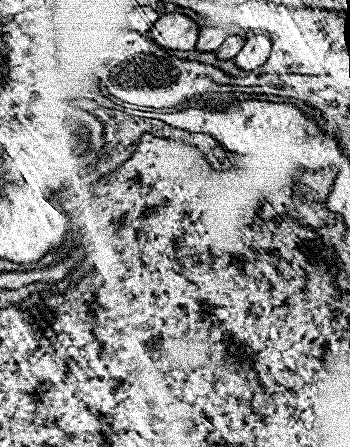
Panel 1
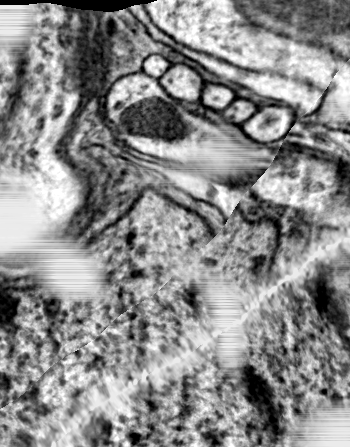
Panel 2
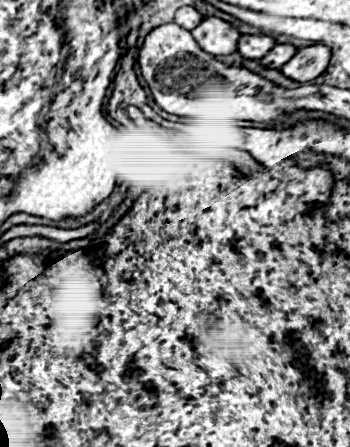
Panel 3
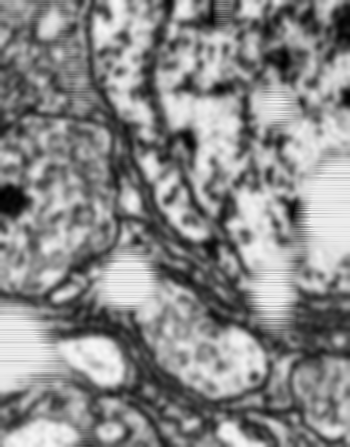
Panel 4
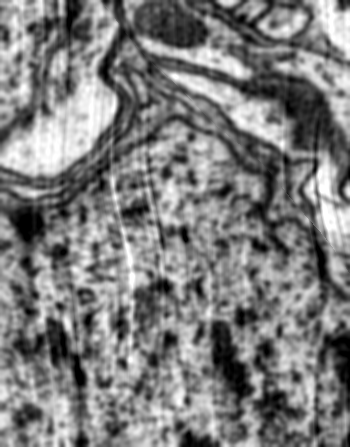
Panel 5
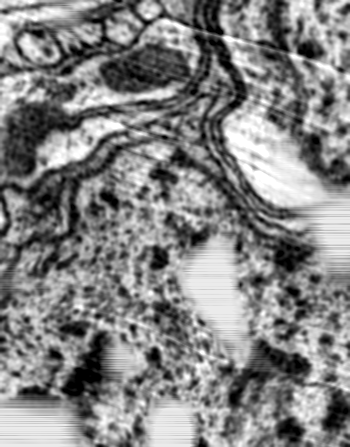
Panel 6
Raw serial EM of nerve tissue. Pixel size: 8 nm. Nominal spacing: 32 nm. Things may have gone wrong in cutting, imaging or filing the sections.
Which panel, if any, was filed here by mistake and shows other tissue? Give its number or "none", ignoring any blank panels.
4

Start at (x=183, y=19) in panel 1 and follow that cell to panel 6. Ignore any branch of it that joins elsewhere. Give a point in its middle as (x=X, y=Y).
(x=120, y=27)

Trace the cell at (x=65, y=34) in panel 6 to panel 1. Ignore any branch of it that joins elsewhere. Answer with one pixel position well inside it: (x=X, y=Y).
(x=233, y=45)

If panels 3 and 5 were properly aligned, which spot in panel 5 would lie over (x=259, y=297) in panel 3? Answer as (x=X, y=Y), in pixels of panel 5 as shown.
(x=196, y=290)

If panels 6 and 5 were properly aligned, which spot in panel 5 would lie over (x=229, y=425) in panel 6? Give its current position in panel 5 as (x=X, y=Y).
(x=82, y=406)

